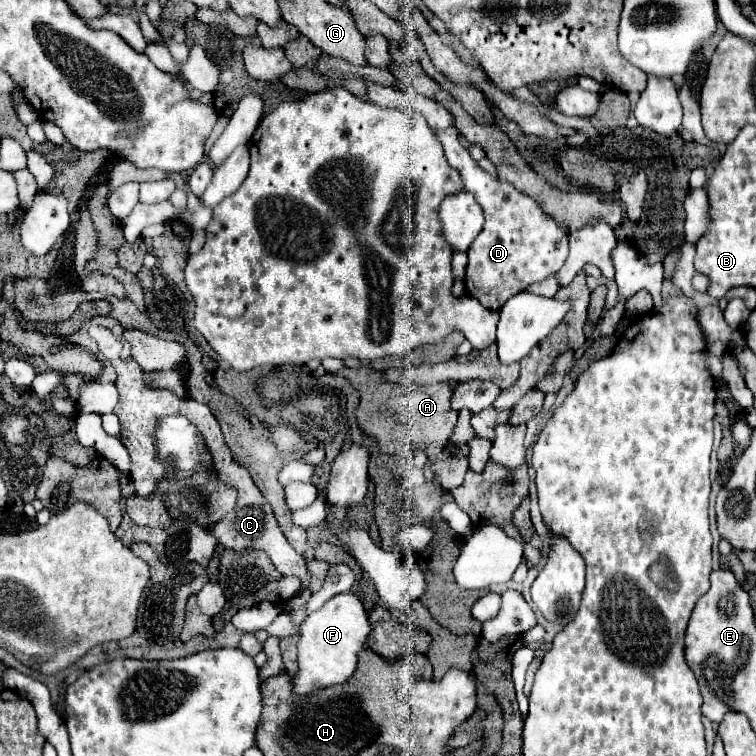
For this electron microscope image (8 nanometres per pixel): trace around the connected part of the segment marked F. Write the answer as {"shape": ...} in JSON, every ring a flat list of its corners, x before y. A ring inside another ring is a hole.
{"shape":[[354,592,336,594,320,610,306,616,306,620,300,626,298,672,294,678,294,690,298,694,308,694,316,688,346,682,356,668,358,650,364,648,370,630,372,624,368,612]]}

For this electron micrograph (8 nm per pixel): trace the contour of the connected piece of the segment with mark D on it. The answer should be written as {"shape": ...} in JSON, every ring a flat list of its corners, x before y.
{"shape":[[458,130,436,132,436,136,444,146,450,166,460,172,464,190,474,194,486,218,484,230,468,248,468,266,464,278,466,290,482,306,500,310,508,298,526,290,528,284,546,280,560,270,564,258,568,256,568,234,530,196,518,192,510,182,502,182,482,170,472,160,468,150,458,142]]}

